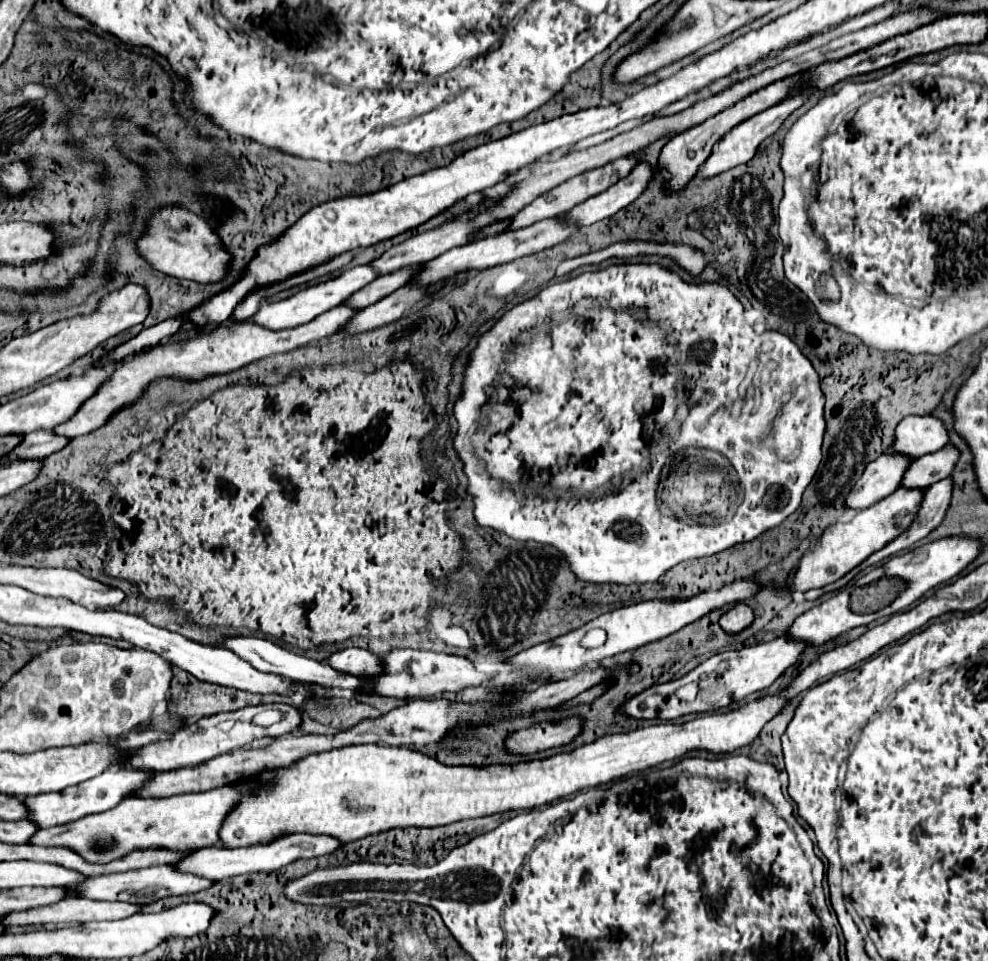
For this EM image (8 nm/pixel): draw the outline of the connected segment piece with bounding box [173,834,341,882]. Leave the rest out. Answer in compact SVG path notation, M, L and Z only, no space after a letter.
M293 834L293 836L283 836L267 846L253 846L253 848L239 848L239 850L223 850L219 846L211 848L201 848L187 858L181 858L179 862L173 864L175 870L185 872L185 874L195 874L199 878L205 878L209 882L217 882L229 876L237 874L249 874L249 872L275 872L277 868L287 866L293 860L299 858L315 858L323 854L331 854L337 850L341 842L337 838L327 838L327 836L311 836L311 834Z

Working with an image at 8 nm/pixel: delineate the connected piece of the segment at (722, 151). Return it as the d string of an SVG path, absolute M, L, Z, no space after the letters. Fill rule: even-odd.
M801 90L799 98L791 98L791 102L783 102L783 106L775 106L771 110L763 110L763 114L757 114L755 118L751 118L751 122L743 122L743 126L737 126L735 130L731 130L731 134L727 134L727 138L723 138L723 142L719 142L719 146L715 146L715 150L711 152L711 156L707 158L707 162L703 164L703 178L713 178L713 176L717 176L717 174L721 174L725 170L731 170L731 168L735 168L739 164L749 162L755 156L759 144L779 130L779 126L783 124L783 120L793 110L797 110L803 104L803 98L807 94L809 94L807 90Z

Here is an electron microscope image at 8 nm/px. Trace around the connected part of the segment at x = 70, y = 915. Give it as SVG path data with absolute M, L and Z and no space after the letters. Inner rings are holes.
M65 898L49 906L39 906L23 912L11 912L3 916L3 926L31 926L31 924L49 924L49 922L93 922L93 920L121 920L135 912L141 906L129 902L95 902L87 898Z

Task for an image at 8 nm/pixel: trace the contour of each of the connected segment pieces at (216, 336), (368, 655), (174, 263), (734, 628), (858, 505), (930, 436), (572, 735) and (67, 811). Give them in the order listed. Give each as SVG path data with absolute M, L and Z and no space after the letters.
M339 306L335 310L329 310L327 314L321 314L319 318L301 324L297 328L287 328L287 330L267 330L259 324L253 322L231 322L225 326L219 326L217 330L205 330L203 334L197 334L193 338L185 338L183 342L171 342L171 346L165 348L157 348L155 354L153 350L147 350L143 354L139 354L137 358L129 358L123 364L115 366L115 370L109 374L109 378L97 388L97 392L87 398L79 410L65 420L63 424L55 426L55 434L65 436L65 438L77 438L83 436L87 432L93 432L95 428L103 426L107 422L109 416L113 416L121 406L125 406L127 402L133 402L135 398L139 398L139 394L147 388L149 382L161 378L161 376L179 376L185 380L195 380L195 378L205 378L205 374L227 374L231 370L243 368L249 362L267 358L271 354L281 354L281 352L291 352L295 348L319 342L323 338L329 338L337 332L341 332L347 322L351 322L351 318L357 314L357 308L351 306Z
M345 648L335 652L327 664L335 666L337 670L347 670L355 676L375 676L375 674L383 674L383 664L381 664L381 656L365 650L365 648Z
M167 206L157 210L155 216L151 218L149 232L137 242L137 246L143 258L149 260L155 270L195 282L221 280L225 276L225 266L231 258L223 250L223 244L209 222L179 206Z
M737 602L731 610L727 610L721 618L719 618L719 626L729 632L729 634L737 634L741 632L743 628L747 628L749 624L753 622L753 610L743 604L743 602Z
M891 454L879 456L875 462L867 464L863 476L847 494L845 506L853 510L863 510L883 500L899 488L899 478L903 478L903 470L909 464L911 462L903 462L903 458L891 458Z
M907 416L895 430L891 450L917 460L925 454L941 450L947 444L947 430L941 420L933 416Z
M569 716L559 722L541 722L511 732L503 744L509 754L519 754L519 756L535 754L573 742L581 734L581 730L583 730L583 718Z
M113 768L105 770L103 774L69 786L67 790L61 792L49 792L49 794L37 794L31 798L23 798L23 804L27 808L27 820L33 822L37 828L51 828L51 826L59 826L59 824L67 824L67 822L75 822L83 816L89 814L97 814L97 812L105 812L115 808L123 798L127 798L129 790L133 790L135 786L139 786L139 782L143 782L145 772L137 772L137 770L127 770L127 768Z

